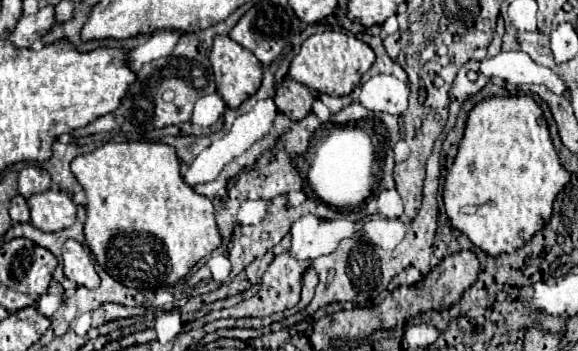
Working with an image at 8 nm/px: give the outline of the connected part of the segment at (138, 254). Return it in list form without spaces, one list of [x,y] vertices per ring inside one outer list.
[[[108,142],[102,148],[76,156],[70,164],[82,186],[88,206],[84,236],[96,262],[118,282],[138,290],[166,288],[184,278],[190,268],[220,246],[220,232],[214,222],[214,206],[206,196],[196,194],[180,176],[176,150],[154,142]]]

